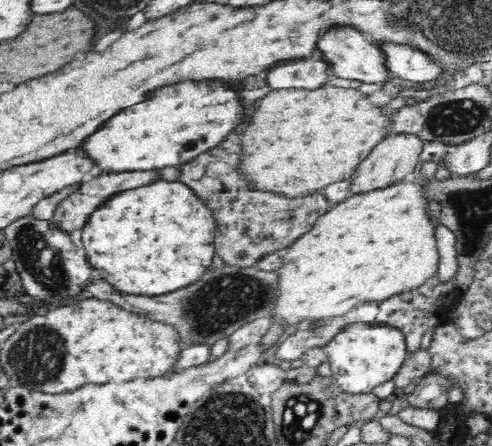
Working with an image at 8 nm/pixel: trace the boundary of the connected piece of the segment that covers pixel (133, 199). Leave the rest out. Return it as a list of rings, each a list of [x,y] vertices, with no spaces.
[[[158,179],[148,186],[116,194],[106,204],[102,204],[90,216],[88,224],[82,227],[80,243],[92,268],[96,268],[100,276],[106,278],[116,290],[128,294],[154,296],[180,290],[202,278],[212,268],[214,236],[216,221],[212,211],[204,206],[202,199],[194,196],[194,192],[180,182]]]

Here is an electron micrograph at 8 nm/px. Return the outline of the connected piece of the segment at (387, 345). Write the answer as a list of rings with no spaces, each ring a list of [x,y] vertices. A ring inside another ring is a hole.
[[[378,323],[346,325],[323,349],[332,370],[331,379],[344,392],[352,394],[372,391],[383,382],[394,379],[407,356],[404,334],[397,328]]]

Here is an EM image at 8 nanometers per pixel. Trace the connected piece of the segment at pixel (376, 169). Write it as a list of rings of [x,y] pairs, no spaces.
[[[392,134],[358,166],[350,179],[350,196],[373,192],[394,185],[418,171],[424,142],[410,134]]]

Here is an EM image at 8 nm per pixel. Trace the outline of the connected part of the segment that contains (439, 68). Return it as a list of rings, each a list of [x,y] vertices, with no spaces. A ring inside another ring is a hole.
[[[379,44],[389,56],[392,74],[417,84],[438,80],[444,74],[444,66],[434,62],[429,54],[406,45]]]

